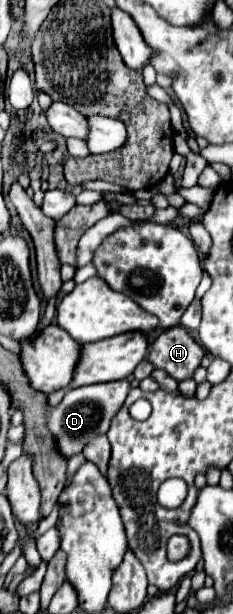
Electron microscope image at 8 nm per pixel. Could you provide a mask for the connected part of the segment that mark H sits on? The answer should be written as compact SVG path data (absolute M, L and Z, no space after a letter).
M176 325L160 333L150 345L148 361L154 369L164 369L180 383L194 377L194 371L200 367L204 355L206 351L200 343L182 325Z

